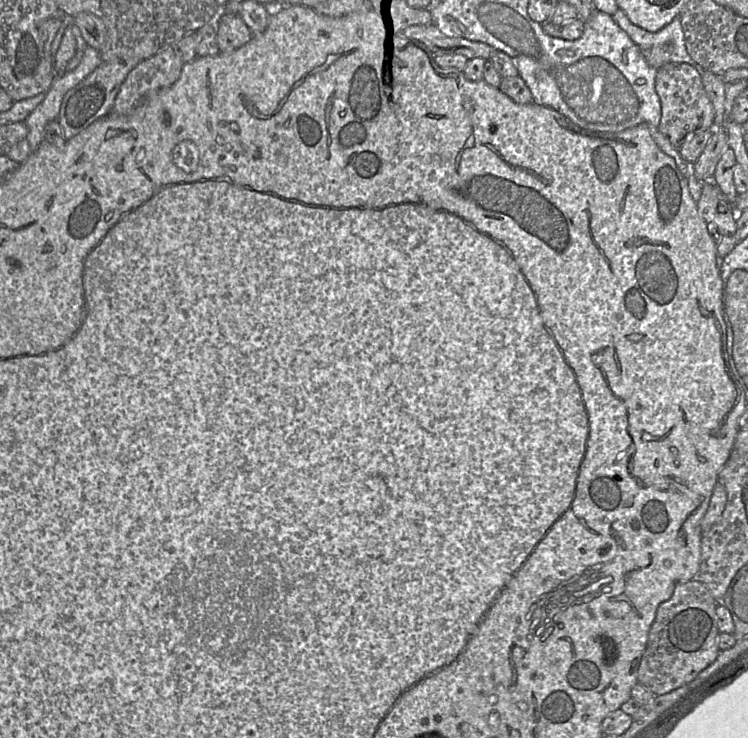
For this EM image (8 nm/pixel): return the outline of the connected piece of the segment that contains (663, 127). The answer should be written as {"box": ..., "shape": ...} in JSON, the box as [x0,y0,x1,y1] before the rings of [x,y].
{"box":[655,62,714,149],"shape":[[[668,62],[656,73],[655,90],[661,103],[661,119],[657,131],[665,135],[677,149],[697,133],[712,129],[714,123],[714,109],[703,87],[702,72],[696,63]]]}

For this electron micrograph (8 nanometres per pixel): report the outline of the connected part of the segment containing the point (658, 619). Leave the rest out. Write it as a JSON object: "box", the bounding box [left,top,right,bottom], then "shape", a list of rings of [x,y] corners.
{"box":[637,579,720,695],"shape":[[[699,579],[677,582],[671,597],[657,609],[638,667],[637,683],[654,695],[663,695],[688,684],[710,665],[720,652],[717,605],[718,602]]]}

